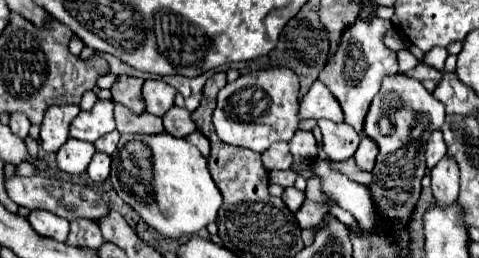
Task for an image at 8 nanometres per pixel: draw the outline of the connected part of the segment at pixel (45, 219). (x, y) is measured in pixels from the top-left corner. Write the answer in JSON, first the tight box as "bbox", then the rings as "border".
{"bbox":[28,210,68,242],"border":[[[32,210],[28,216],[32,228],[46,238],[54,238],[58,242],[64,242],[68,236],[68,220],[54,216],[52,212],[44,210]]]}

